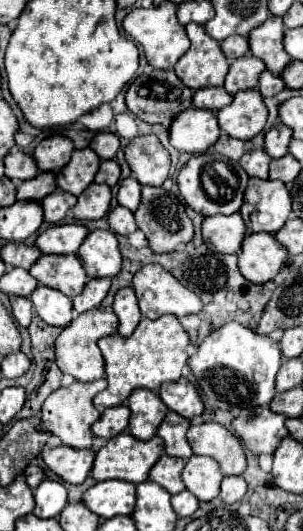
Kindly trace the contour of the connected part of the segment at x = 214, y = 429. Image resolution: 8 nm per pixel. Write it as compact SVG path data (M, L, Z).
M203 422L187 430L187 442L197 456L209 456L221 466L223 476L239 476L247 468L241 442L221 424Z

